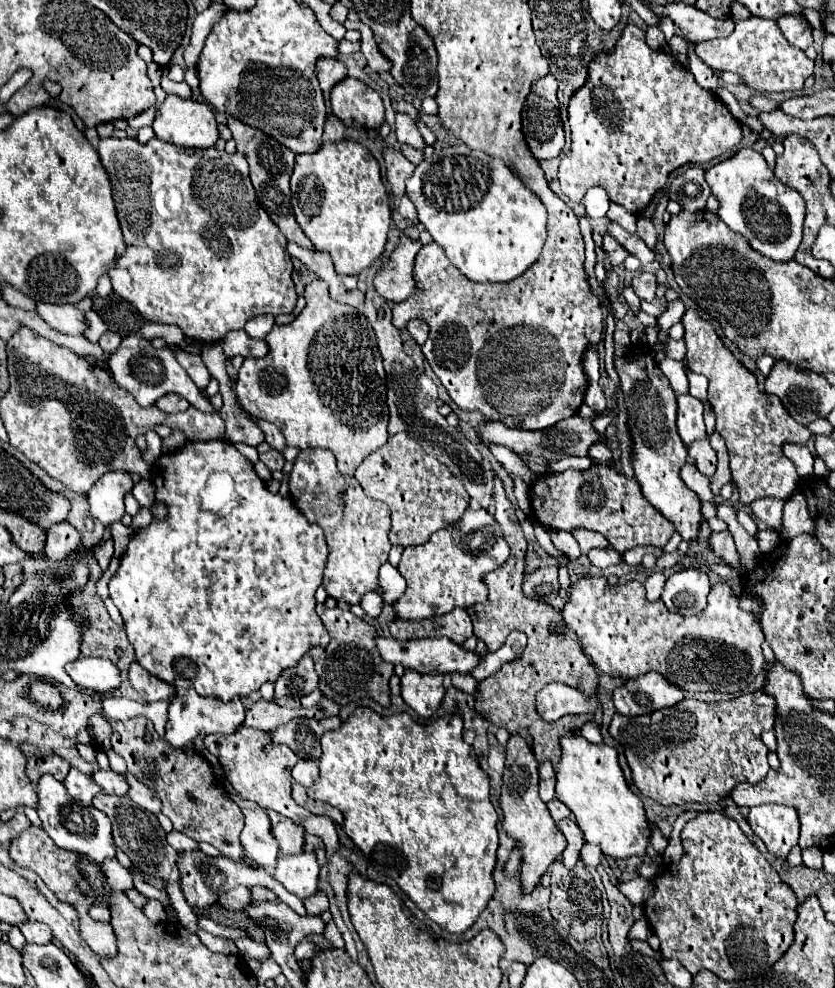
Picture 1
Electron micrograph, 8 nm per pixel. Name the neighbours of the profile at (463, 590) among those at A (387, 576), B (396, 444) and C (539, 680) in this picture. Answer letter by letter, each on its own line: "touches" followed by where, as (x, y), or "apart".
A: touches (405, 585)
B: touches (437, 530)
C: touches (498, 567)

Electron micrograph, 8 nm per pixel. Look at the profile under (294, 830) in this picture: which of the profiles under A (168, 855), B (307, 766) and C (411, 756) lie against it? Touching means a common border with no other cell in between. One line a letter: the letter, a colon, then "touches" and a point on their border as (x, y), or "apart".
A: apart
B: apart
C: apart

